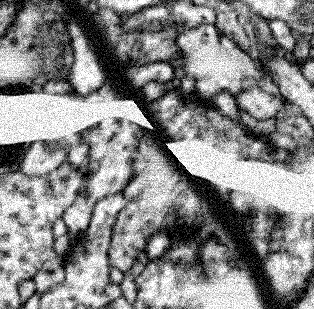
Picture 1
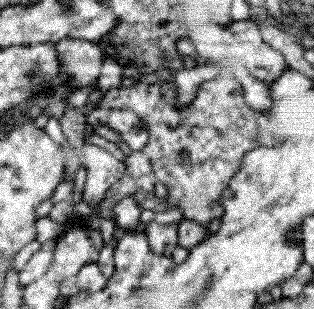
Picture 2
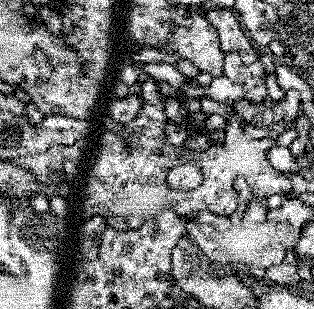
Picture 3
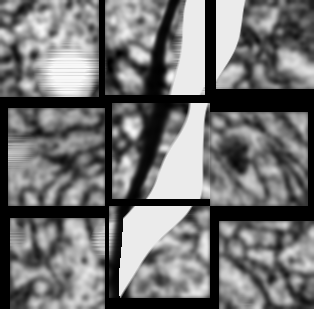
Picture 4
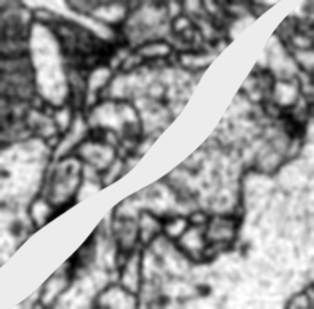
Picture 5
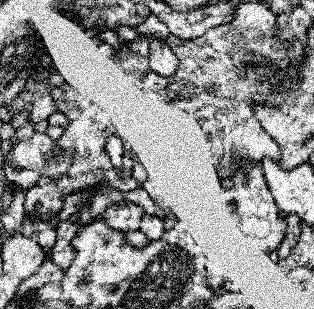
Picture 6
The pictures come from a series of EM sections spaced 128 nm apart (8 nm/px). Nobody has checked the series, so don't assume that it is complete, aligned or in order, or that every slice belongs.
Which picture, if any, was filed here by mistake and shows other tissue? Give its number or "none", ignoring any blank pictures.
none

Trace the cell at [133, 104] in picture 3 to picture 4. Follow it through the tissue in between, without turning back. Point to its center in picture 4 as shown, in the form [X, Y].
[134, 124]

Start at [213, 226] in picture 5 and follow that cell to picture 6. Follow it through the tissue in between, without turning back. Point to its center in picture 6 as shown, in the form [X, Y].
[152, 226]

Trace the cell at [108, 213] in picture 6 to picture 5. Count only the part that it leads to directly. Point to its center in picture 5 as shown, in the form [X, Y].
[193, 241]

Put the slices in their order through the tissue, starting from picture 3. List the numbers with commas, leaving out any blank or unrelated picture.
3, 4, 1, 5, 2, 6

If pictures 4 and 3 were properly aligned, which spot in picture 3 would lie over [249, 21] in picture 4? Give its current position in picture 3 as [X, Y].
[257, 30]

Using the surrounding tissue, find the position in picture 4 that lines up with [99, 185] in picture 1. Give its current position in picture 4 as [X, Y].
[63, 171]

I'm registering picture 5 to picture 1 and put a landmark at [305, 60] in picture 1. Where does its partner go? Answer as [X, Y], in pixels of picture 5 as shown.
[313, 51]

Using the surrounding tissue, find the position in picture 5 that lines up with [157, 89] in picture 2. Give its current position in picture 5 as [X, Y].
[139, 75]

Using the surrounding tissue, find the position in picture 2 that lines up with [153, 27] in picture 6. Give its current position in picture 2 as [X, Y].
[175, 61]

